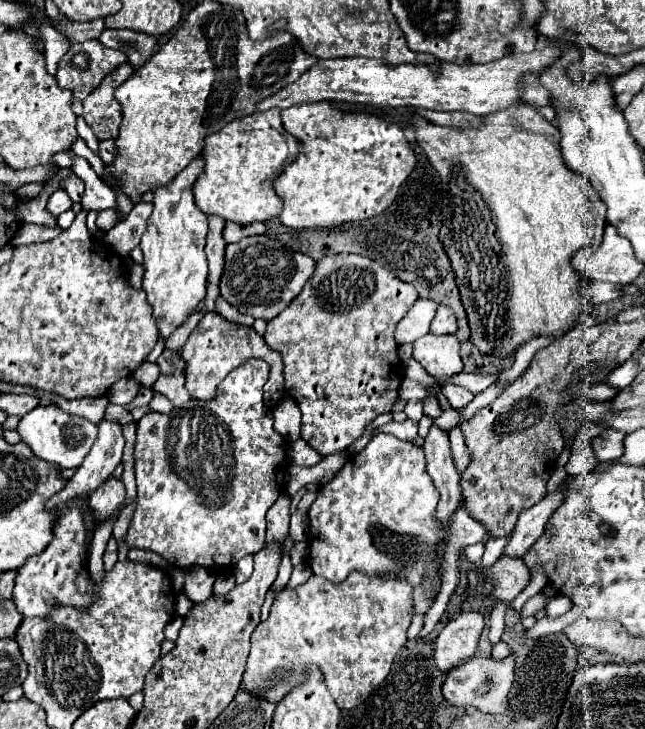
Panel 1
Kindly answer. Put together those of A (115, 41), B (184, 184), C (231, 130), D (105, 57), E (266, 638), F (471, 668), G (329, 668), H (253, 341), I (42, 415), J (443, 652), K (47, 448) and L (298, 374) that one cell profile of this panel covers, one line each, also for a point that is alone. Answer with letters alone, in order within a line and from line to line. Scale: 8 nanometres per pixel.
A
B
C
D
E G
F
H
I K
J
L

